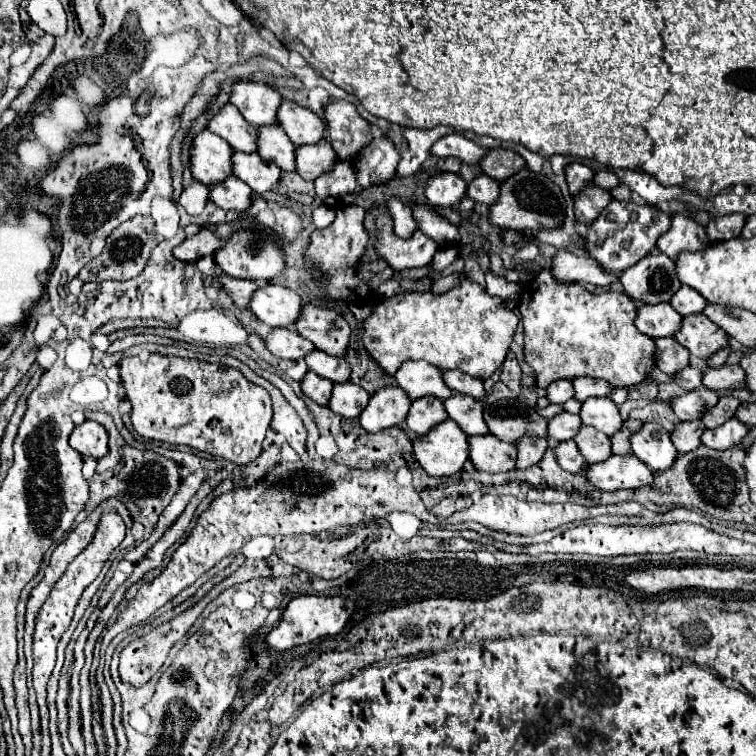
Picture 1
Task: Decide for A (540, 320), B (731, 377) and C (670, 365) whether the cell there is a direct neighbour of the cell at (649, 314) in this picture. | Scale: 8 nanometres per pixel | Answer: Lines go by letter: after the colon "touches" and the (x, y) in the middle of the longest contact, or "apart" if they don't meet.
A: touches (638, 329)
B: apart
C: touches (664, 337)

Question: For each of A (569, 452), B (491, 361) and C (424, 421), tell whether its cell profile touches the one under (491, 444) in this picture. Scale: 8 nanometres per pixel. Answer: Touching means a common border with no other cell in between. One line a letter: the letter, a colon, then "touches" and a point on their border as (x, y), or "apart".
A: apart
B: apart
C: apart

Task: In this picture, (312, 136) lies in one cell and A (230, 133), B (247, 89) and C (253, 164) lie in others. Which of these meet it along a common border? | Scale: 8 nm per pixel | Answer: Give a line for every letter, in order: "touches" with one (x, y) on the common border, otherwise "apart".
A: apart
B: touches (277, 112)
C: apart

